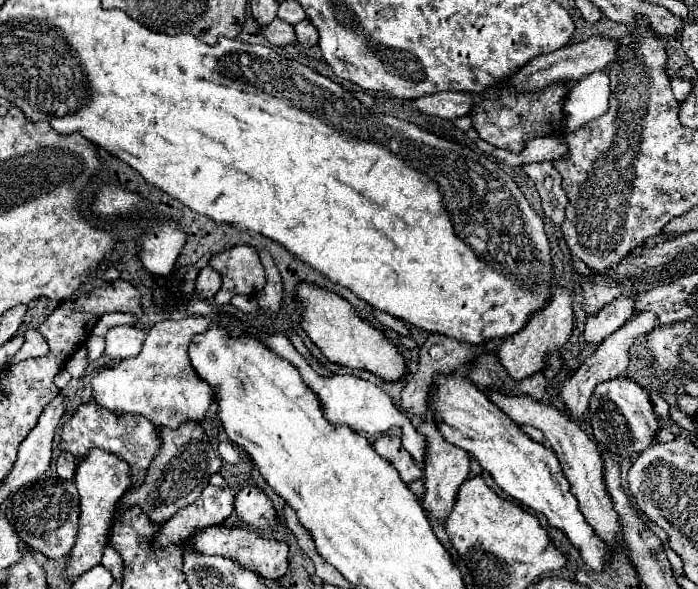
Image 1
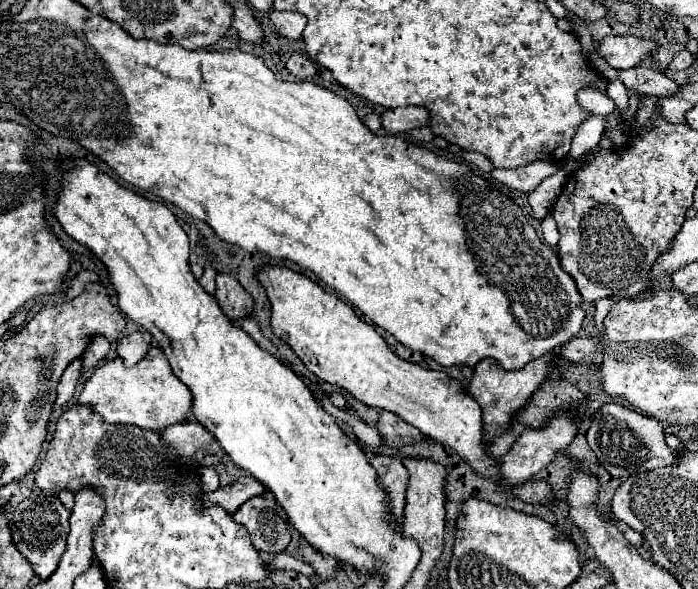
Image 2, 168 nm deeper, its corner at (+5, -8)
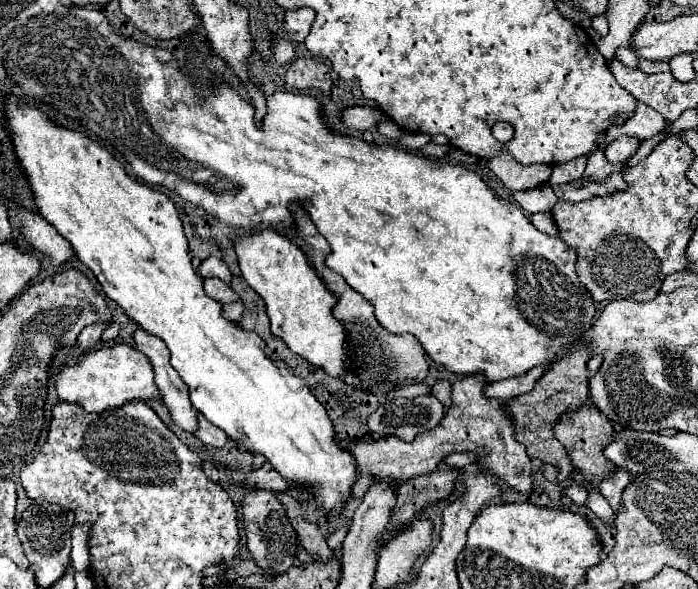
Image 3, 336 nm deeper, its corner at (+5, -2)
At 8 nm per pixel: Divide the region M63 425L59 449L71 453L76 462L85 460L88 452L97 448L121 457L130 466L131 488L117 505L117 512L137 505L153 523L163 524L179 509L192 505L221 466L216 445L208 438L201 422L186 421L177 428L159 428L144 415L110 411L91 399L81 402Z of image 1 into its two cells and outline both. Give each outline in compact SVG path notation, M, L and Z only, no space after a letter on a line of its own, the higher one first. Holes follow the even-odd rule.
M87 400L87 402L81 402L78 408L71 413L69 420L63 422L61 430L60 451L71 453L75 458L76 462L85 460L88 452L92 448L103 449L109 453L113 453L115 456L122 458L122 461L130 466L131 469L131 488L137 488L143 479L146 478L147 470L152 464L160 451L162 442L159 436L159 427L150 422L144 415L132 415L132 414L120 414L115 411L106 409L103 405L98 405L95 400Z
M186 421L177 428L159 428L161 448L158 456L152 460L146 478L137 488L129 488L117 505L117 512L137 505L153 523L163 524L172 518L179 509L192 505L200 493L209 485L214 473L218 473L221 458L216 453L216 445L212 444L201 422Z

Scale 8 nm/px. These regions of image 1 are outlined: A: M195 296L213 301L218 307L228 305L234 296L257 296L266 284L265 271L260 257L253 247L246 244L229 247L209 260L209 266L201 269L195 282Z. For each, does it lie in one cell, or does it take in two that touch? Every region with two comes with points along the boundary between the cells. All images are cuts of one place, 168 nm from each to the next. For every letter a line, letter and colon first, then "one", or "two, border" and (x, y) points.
A: two, border (208, 266), (215, 268), (221, 276), (221, 284), (214, 295), (213, 301)

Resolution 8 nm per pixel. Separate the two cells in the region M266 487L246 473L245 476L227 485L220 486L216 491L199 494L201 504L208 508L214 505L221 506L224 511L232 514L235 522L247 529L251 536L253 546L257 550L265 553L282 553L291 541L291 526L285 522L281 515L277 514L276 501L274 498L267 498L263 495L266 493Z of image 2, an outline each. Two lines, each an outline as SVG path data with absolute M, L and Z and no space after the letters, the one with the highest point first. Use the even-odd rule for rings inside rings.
M246 473L245 476L227 485L220 486L216 491L199 494L201 504L208 508L214 505L221 506L227 513L233 514L240 505L251 497L263 496L266 493L266 487Z
M251 497L233 512L235 522L247 529L253 546L265 553L282 553L291 541L291 526L277 514L274 498Z

